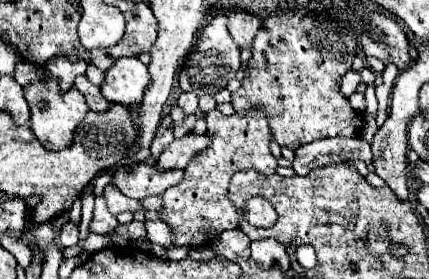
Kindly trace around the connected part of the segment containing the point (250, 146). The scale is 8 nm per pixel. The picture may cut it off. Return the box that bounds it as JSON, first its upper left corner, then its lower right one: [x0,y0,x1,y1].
[160,109,278,245]

